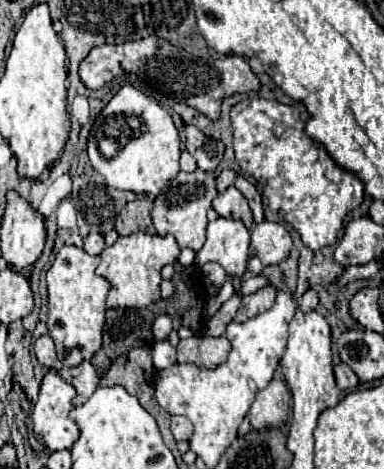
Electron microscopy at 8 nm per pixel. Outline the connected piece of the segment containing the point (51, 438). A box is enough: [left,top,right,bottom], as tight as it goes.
[32,371,80,451]

